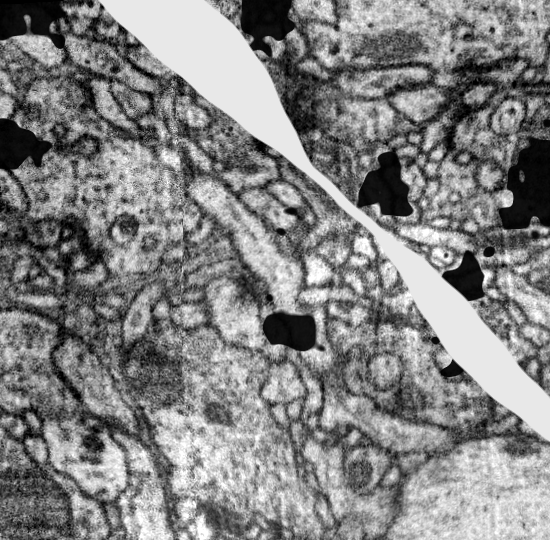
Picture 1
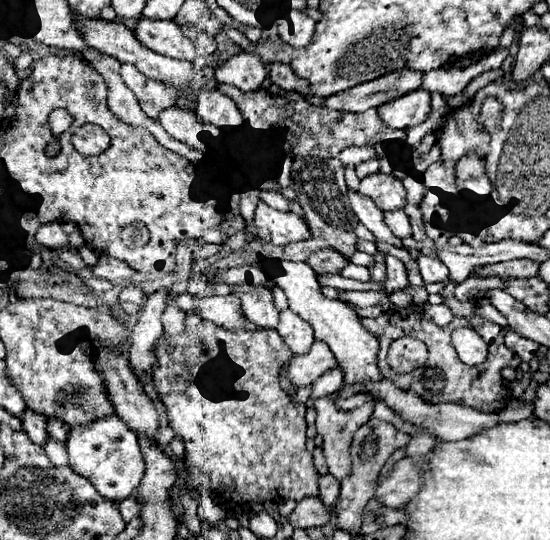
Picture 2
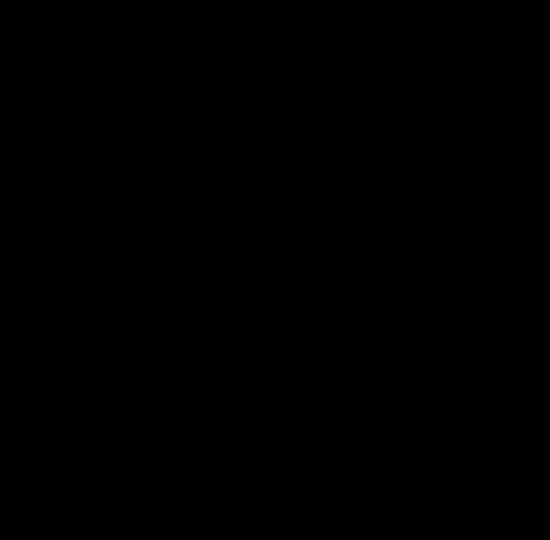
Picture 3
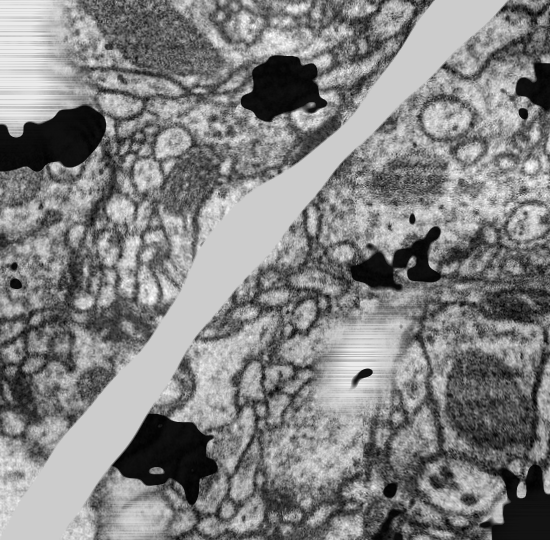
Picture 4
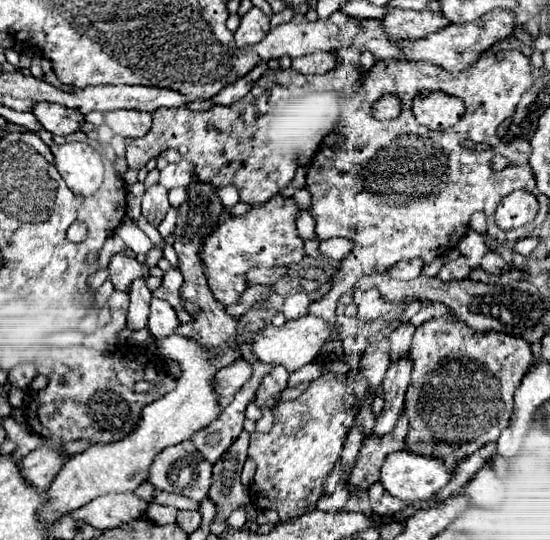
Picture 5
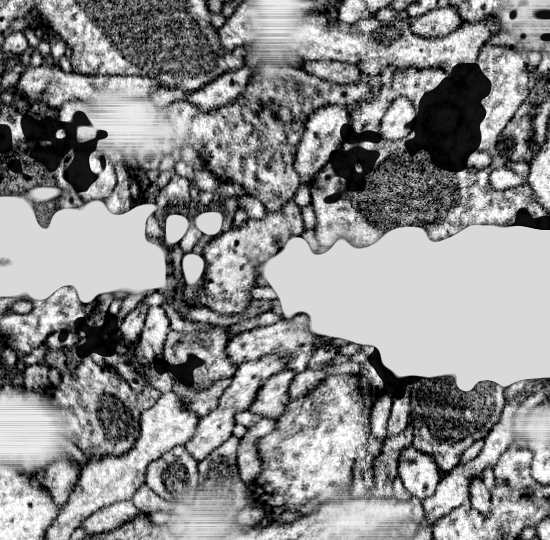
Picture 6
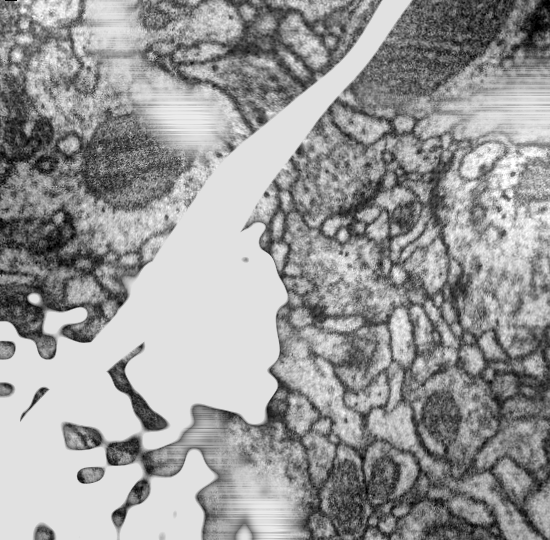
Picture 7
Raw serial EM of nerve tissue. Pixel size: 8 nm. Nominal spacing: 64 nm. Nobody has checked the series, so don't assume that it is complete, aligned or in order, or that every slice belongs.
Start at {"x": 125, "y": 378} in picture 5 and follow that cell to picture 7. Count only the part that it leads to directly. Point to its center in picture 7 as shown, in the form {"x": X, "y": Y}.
{"x": 453, "y": 418}

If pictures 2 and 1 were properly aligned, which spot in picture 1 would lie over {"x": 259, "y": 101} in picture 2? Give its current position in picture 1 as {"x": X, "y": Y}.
{"x": 275, "y": 72}

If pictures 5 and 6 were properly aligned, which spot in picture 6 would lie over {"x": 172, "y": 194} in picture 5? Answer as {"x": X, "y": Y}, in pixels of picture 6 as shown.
{"x": 192, "y": 186}

